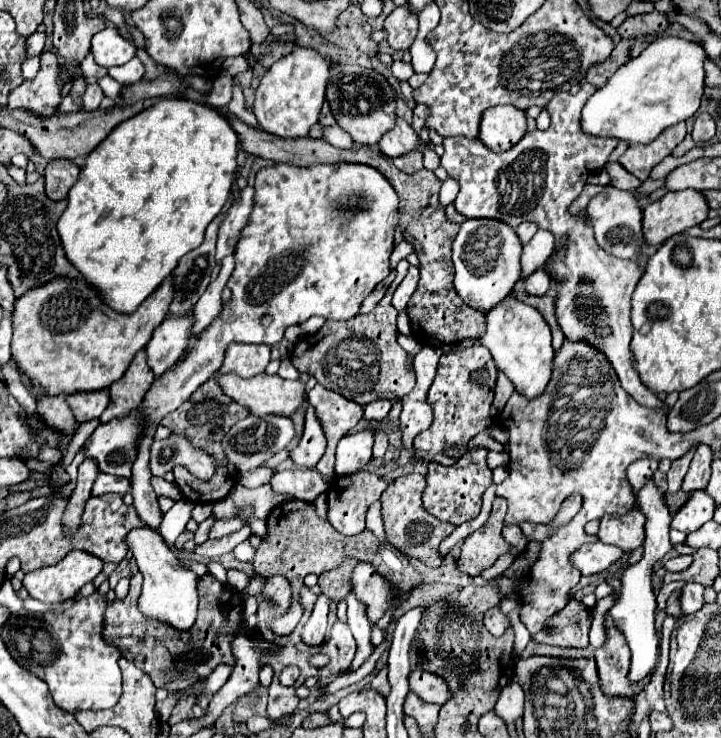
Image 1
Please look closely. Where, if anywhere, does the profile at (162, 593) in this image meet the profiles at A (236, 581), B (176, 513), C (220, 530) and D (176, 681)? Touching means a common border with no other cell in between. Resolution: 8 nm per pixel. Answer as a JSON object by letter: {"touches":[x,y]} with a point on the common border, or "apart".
{"A":"apart","B":{"touches":[162,537]},"C":"apart","D":{"touches":[161,621]}}

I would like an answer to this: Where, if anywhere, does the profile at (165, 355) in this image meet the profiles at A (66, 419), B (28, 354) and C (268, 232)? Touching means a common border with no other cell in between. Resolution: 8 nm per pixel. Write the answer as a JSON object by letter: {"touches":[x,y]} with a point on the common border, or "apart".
{"A":"apart","B":{"touches":[153,332]},"C":{"touches":[171,366]}}

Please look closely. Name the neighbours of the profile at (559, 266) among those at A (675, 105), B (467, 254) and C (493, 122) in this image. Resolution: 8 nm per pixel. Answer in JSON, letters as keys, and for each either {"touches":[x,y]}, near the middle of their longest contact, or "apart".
{"A":{"touches":[584,131]},"B":{"touches":[491,219]},"C":{"touches":[500,151]}}

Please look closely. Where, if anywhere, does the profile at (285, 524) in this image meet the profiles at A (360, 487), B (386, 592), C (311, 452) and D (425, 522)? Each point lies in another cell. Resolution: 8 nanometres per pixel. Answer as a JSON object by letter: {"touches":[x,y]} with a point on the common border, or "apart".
{"A":{"touches":[342,533]},"B":{"touches":[381,575]},"C":"apart","D":{"touches":[397,548]}}

